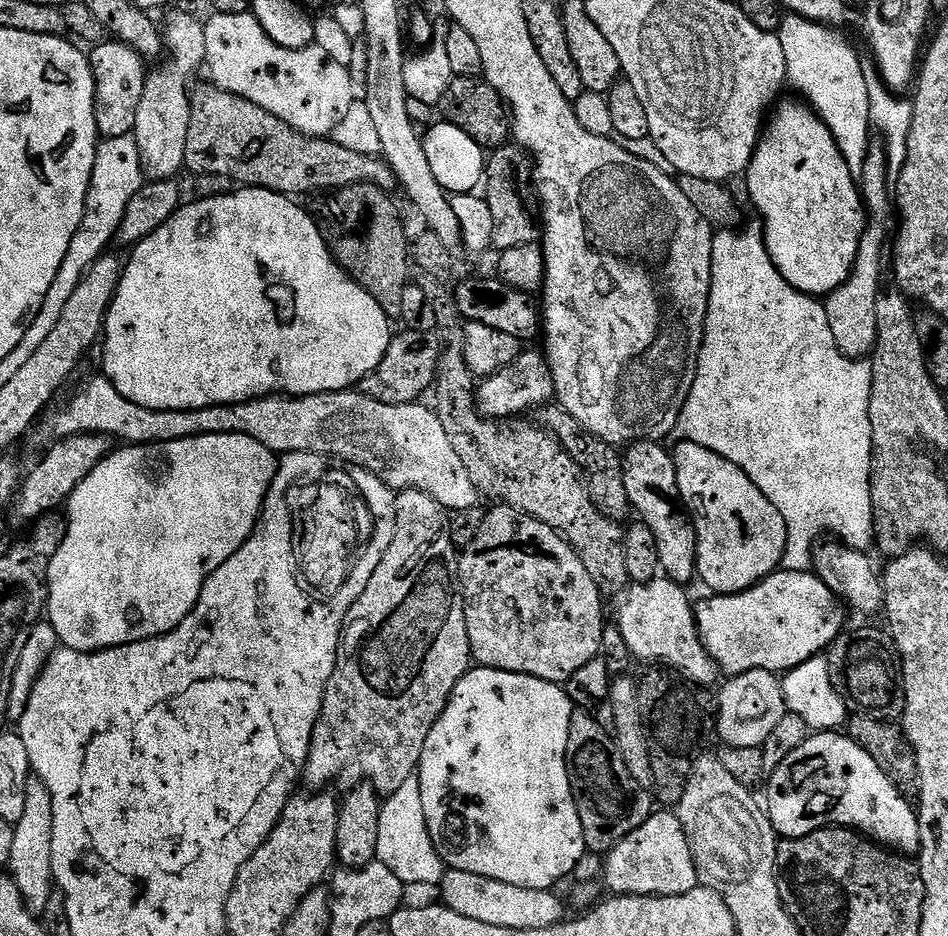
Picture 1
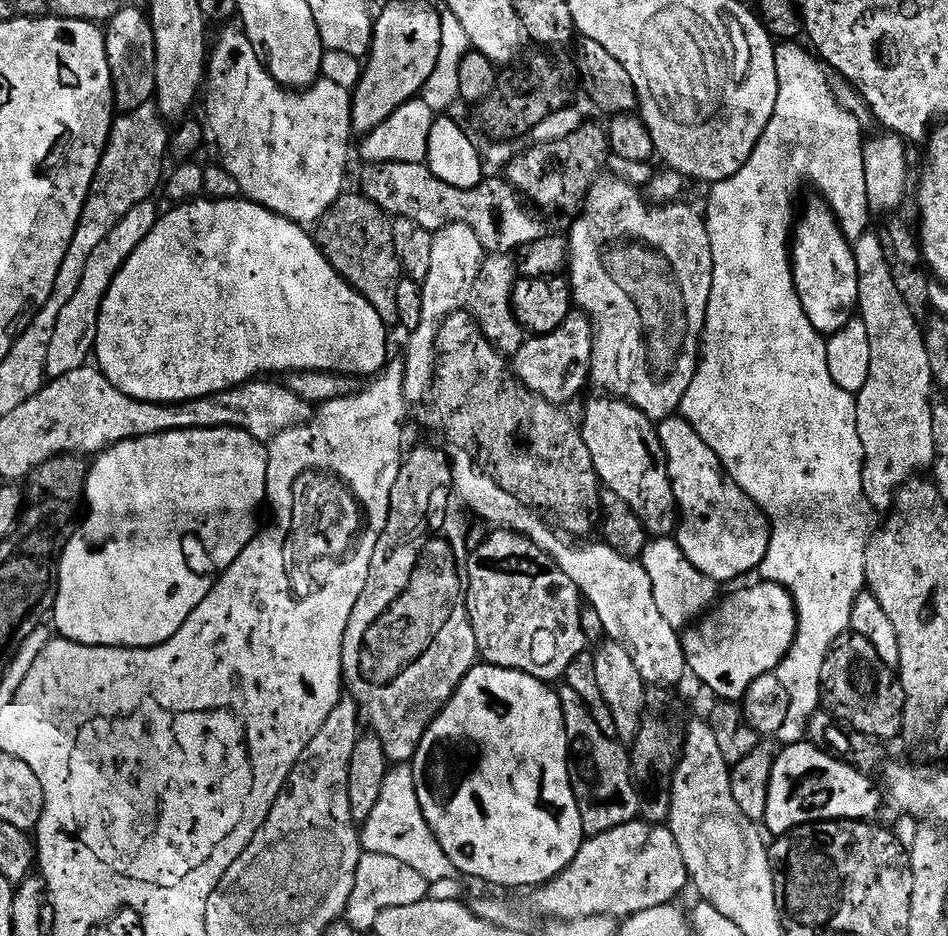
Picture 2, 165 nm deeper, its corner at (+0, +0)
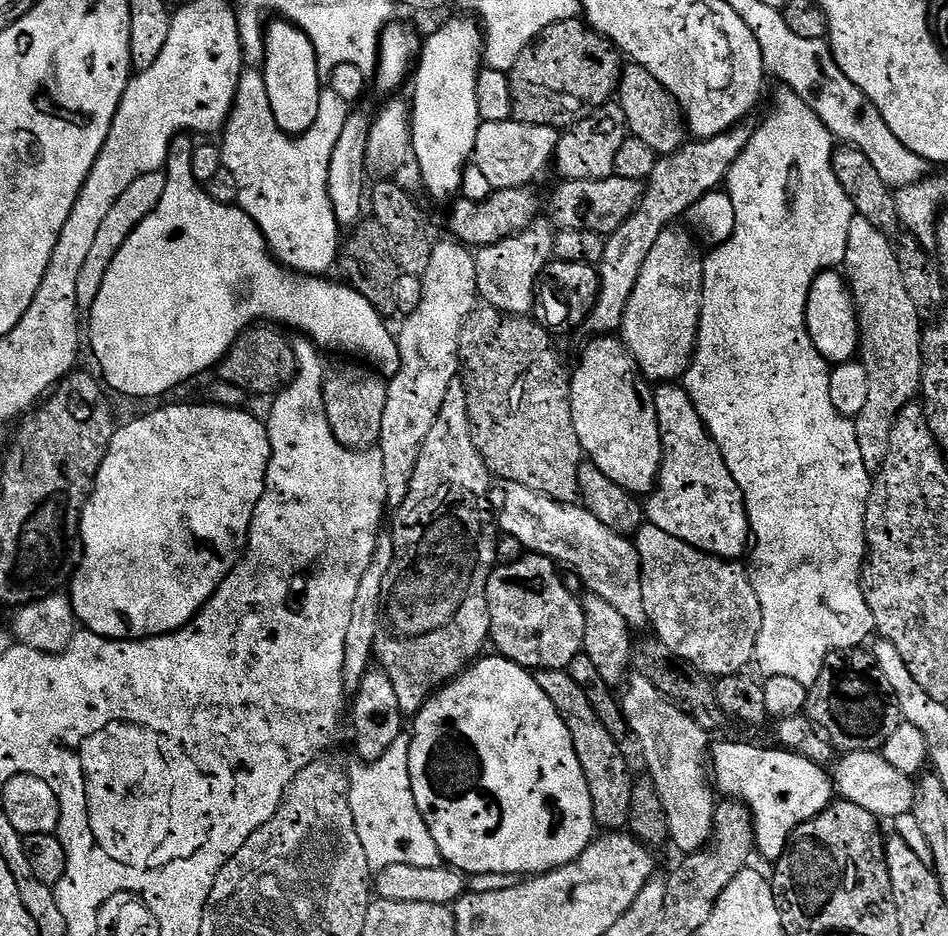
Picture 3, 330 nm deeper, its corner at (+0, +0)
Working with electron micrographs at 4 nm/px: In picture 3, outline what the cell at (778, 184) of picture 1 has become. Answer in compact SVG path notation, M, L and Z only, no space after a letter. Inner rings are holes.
M825 270L817 274L808 291L804 317L812 345L829 365L846 364L857 359L860 323L856 317L856 304L852 300L851 287L839 271Z

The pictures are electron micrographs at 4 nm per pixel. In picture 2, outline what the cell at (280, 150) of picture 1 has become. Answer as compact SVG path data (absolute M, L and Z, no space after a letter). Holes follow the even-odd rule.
M424 162L372 164L365 168L360 176L359 191L362 195L378 206L402 212L402 218L412 220L430 233L439 232L447 224L465 224L474 230L474 234L478 234L478 242L482 242L488 254L512 254L530 242L538 242L538 238L549 235L550 228L543 220L545 217L533 210L529 201L507 179L485 178L476 188L459 188L442 182Z

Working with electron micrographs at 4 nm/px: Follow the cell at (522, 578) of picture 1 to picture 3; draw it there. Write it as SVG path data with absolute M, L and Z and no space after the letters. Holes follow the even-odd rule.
M524 554L521 560L512 560L509 564L501 563L493 568L486 586L488 599L488 617L490 618L490 644L499 655L520 664L523 668L537 670L536 668L558 668L554 670L568 670L581 655L584 646L584 631L586 618L584 617L583 603L564 585L559 576L556 561L537 556Z

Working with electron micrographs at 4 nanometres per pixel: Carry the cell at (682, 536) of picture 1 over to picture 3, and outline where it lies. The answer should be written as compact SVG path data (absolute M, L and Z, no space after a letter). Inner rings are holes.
M600 334L584 348L584 353L580 356L580 361L573 367L570 372L570 383L572 386L572 417L574 418L574 430L580 439L580 446L585 457L592 459L591 467L597 472L606 474L606 478L610 478L610 482L614 482L618 486L622 486L622 490L633 494L651 493L656 486L656 479L660 476L660 463L662 462L662 442L660 441L660 427L658 426L658 414L656 413L657 399L654 395L654 388L646 379L640 367L636 365L636 359L628 353L628 348L624 345L623 339L617 338L612 334Z

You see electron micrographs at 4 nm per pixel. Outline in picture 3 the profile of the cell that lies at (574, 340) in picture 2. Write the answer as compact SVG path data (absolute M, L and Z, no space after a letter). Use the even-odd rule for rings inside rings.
M748 126L733 127L730 132L723 132L714 138L705 140L693 139L685 143L677 152L659 157L654 170L648 175L644 186L644 196L640 204L607 236L602 250L602 262L598 266L600 274L600 296L586 321L586 328L592 334L619 333L626 306L630 302L630 294L634 294L634 286L638 286L638 274L642 274L642 266L650 250L654 250L654 242L666 229L677 223L676 219L687 217L690 206L698 202L707 192L715 192L728 179L728 172L738 162L742 150L750 142L753 129Z

